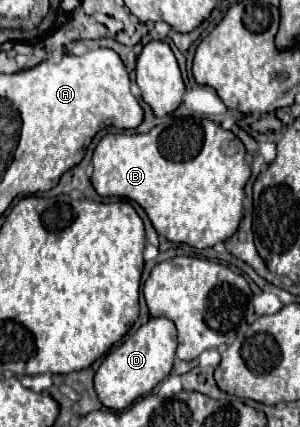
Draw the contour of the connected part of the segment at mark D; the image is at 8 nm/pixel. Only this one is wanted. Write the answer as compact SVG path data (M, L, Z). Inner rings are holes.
M151 317L145 325L139 327L135 335L127 337L99 365L95 373L95 391L99 401L107 409L121 411L129 407L135 399L147 395L163 377L171 373L175 361L175 349L177 349L175 325L165 317L157 317L157 319Z

